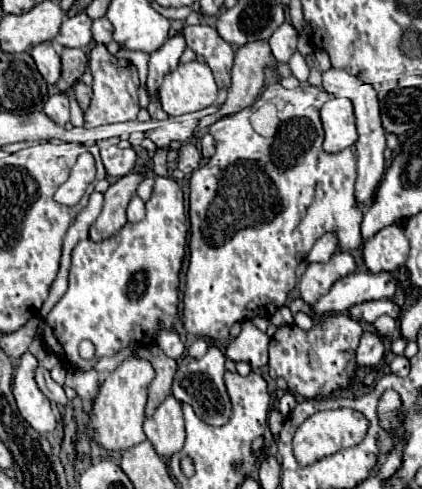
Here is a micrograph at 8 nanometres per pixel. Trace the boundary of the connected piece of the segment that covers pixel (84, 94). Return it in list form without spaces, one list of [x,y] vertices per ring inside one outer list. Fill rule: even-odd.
[[[83,81],[75,83],[75,99],[77,99],[79,107],[85,111],[87,105],[89,105],[89,99],[91,99],[91,89]]]

